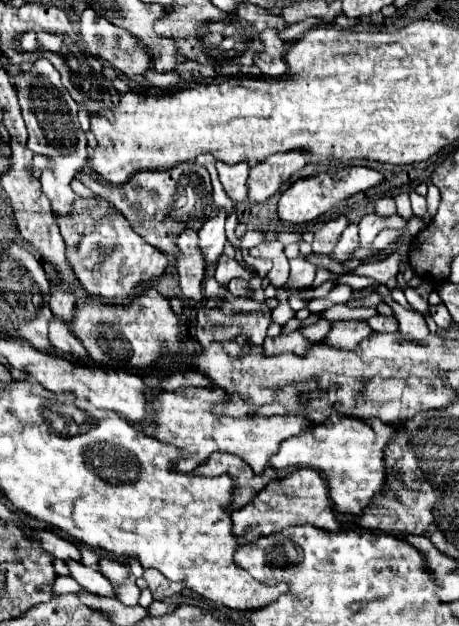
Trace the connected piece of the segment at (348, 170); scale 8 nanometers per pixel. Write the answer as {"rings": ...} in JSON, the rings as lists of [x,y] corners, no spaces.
{"rings":[[[338,167],[336,171],[330,171],[330,173],[320,173],[316,177],[298,179],[280,197],[278,215],[282,221],[288,221],[288,223],[306,223],[306,221],[318,219],[320,215],[330,211],[336,203],[350,199],[352,195],[362,193],[366,189],[372,189],[372,187],[380,185],[382,181],[384,181],[384,175],[374,169],[368,169],[368,167]]]}

